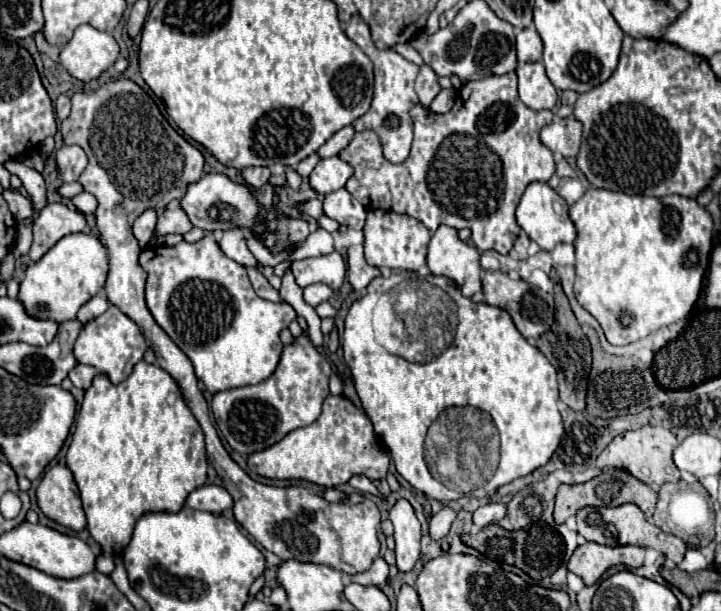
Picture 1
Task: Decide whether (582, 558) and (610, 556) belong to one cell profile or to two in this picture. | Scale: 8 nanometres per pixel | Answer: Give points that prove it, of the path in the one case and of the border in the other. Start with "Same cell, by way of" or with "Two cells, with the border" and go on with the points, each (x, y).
Same cell, by way of (596, 559)

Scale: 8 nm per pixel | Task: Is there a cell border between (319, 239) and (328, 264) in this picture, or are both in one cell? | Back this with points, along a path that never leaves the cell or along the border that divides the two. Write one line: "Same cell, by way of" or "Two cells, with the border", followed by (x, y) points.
Two cells, with the border (292, 262), (296, 260), (305, 260), (306, 258), (311, 257), (320, 257), (323, 255), (328, 255), (329, 253), (332, 253), (335, 250)

